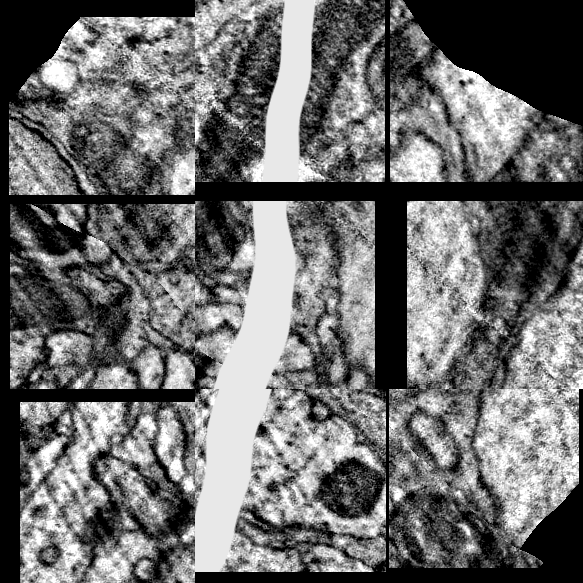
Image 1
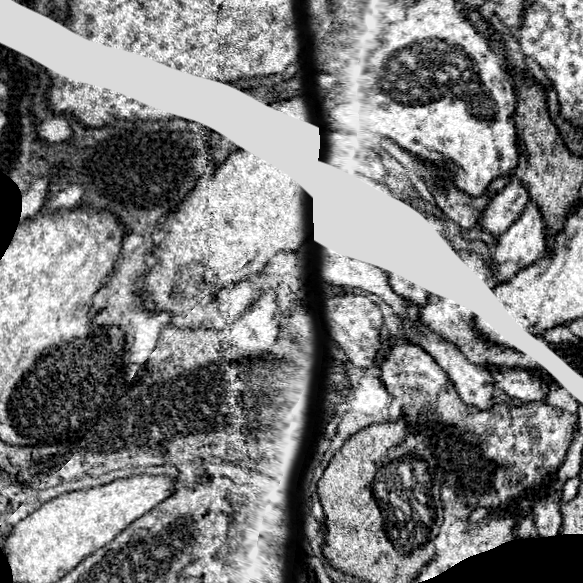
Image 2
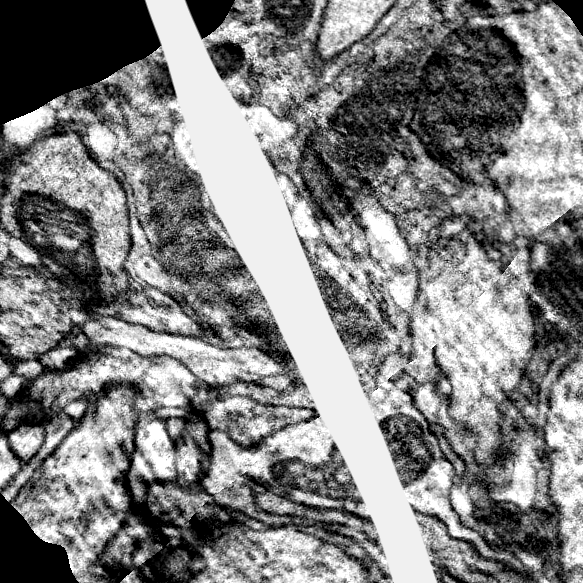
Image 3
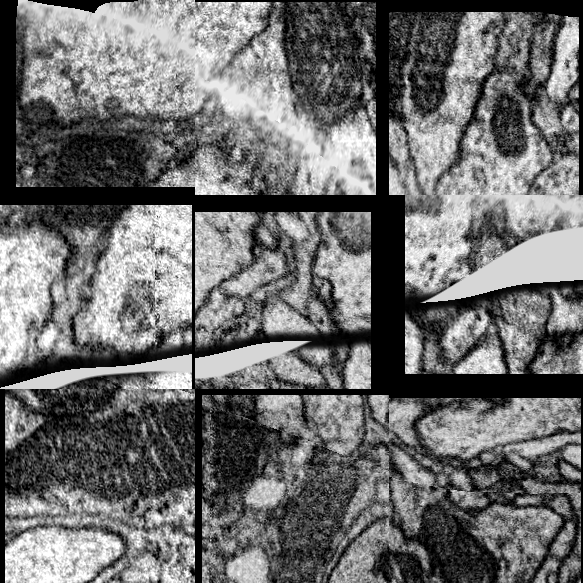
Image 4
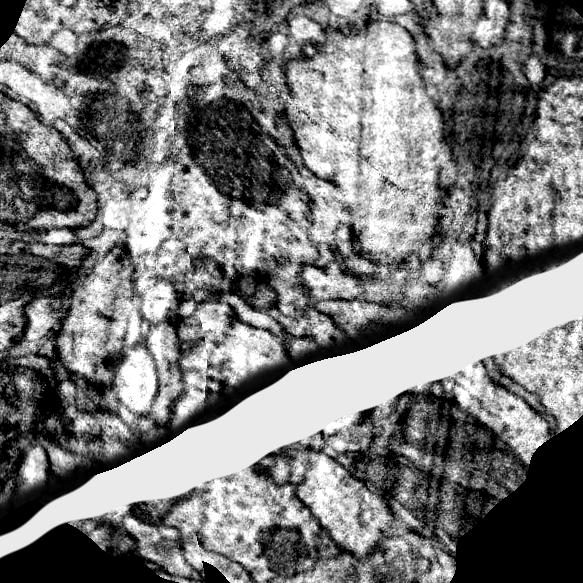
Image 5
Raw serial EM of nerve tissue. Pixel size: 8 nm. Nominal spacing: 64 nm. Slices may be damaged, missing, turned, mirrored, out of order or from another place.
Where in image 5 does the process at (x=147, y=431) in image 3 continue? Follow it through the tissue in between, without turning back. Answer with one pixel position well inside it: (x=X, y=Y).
(x=134, y=382)

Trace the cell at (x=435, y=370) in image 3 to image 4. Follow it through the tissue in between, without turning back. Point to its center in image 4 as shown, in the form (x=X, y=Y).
(x=269, y=264)

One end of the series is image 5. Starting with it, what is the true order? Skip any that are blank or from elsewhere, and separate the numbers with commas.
5, 1, 4, 2, 3

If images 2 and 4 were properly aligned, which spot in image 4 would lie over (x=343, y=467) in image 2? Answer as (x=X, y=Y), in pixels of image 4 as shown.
(x=358, y=552)

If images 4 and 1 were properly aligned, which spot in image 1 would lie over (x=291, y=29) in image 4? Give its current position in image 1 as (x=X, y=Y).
(x=479, y=531)

